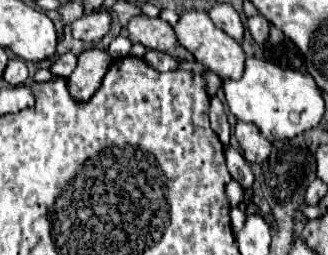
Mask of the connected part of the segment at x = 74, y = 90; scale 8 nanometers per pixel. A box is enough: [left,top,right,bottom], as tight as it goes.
[66,50,112,102]

